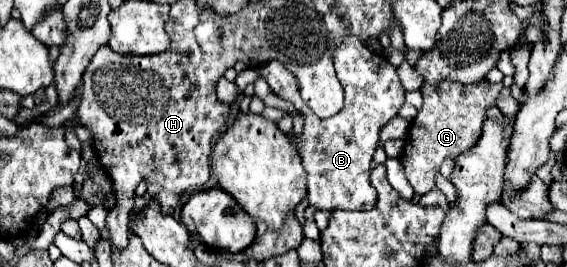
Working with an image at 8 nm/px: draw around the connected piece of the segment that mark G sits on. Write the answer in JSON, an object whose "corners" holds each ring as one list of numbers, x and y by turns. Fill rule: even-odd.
{"corners":[[488,80,468,86,458,82,440,82,436,86,422,86,420,90,424,96,424,106,410,122,410,130,404,140,402,166,414,192,424,196,436,188,436,174,440,172,440,164,446,158,456,160,478,142,486,120,486,110,496,104,502,84,492,84]]}

